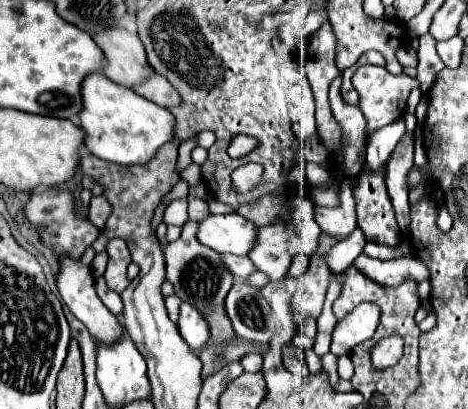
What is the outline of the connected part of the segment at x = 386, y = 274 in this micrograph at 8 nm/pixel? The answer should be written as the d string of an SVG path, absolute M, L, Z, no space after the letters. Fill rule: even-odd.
M360 254L352 264L356 266L356 270L360 270L368 278L372 278L374 282L384 284L384 286L398 286L406 278L412 278L416 282L430 280L430 270L428 270L426 262L416 258L416 254L408 254L404 258L396 258L396 260L388 260L388 262Z

